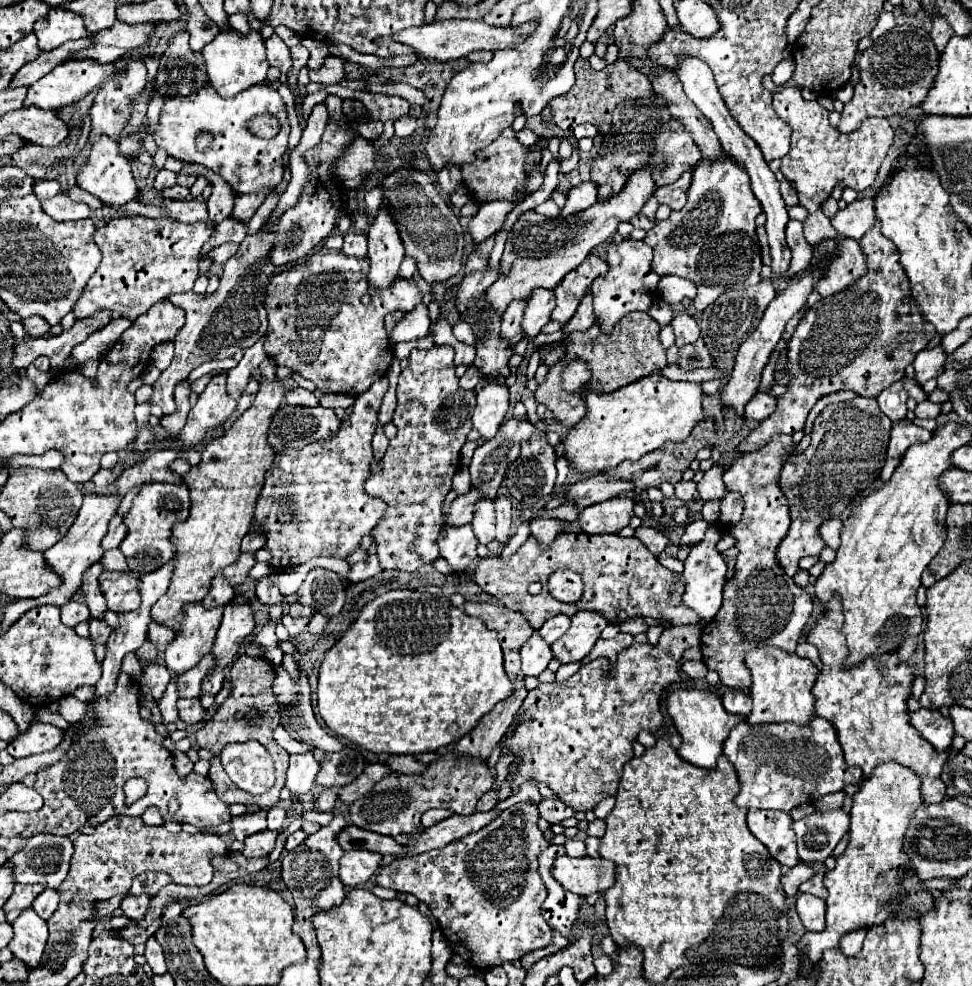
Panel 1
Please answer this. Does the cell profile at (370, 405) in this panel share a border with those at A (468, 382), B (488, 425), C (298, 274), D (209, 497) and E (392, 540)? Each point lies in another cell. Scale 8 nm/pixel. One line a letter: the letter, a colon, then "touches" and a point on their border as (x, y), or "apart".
A: apart
B: apart
C: touches (371, 385)
D: touches (261, 488)
E: touches (376, 498)

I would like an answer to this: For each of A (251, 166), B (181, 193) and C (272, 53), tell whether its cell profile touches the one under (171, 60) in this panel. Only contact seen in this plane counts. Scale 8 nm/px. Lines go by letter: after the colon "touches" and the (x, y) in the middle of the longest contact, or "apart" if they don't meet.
A: touches (188, 95)
B: apart
C: apart

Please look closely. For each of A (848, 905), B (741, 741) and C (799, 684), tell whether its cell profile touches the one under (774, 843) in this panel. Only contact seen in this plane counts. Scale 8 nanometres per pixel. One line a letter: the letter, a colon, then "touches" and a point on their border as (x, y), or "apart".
A: apart
B: touches (768, 809)
C: apart

